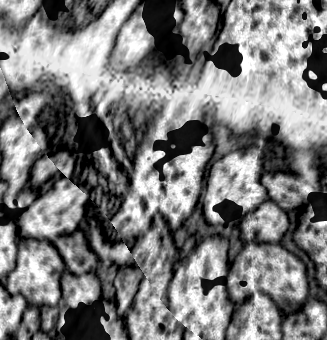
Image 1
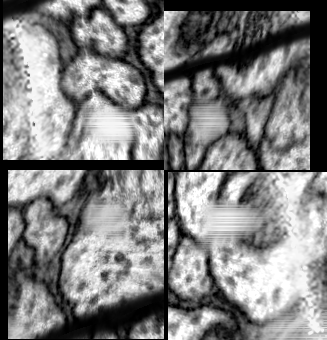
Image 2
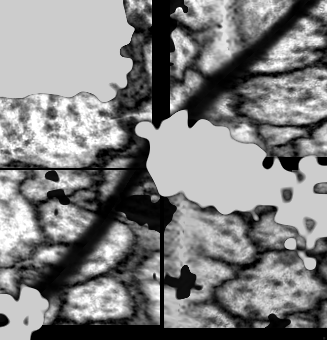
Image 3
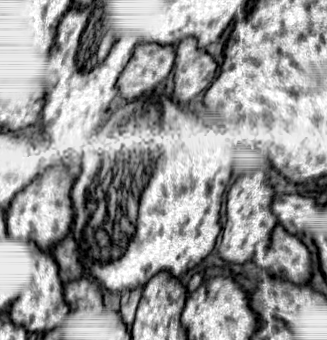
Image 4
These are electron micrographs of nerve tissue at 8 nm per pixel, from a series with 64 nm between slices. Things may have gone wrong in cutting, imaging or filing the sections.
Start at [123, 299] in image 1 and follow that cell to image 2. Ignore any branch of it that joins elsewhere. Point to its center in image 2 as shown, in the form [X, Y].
[258, 110]

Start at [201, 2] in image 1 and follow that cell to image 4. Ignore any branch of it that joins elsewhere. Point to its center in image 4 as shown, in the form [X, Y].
[196, 69]

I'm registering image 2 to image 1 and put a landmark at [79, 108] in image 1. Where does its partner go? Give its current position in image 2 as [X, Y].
[259, 320]

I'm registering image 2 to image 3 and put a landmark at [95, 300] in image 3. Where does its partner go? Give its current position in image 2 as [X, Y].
[192, 275]

